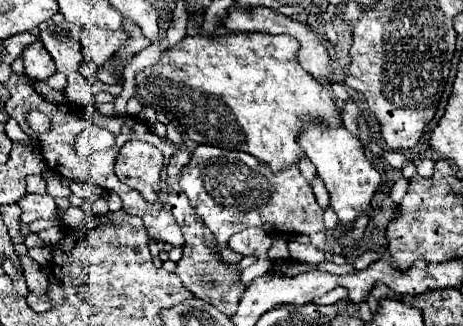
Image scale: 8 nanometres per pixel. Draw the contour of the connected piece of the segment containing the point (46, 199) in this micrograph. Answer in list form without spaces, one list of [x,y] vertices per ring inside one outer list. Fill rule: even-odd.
[[[27,194],[21,202],[19,202],[23,214],[21,214],[21,222],[31,224],[39,218],[53,218],[57,216],[57,206],[55,200],[51,196],[39,196],[39,194]]]

